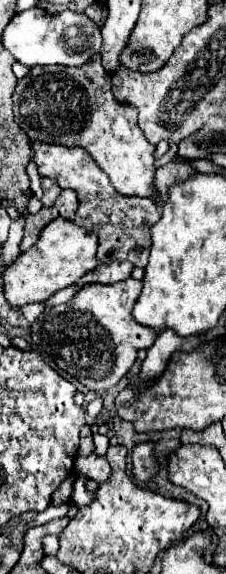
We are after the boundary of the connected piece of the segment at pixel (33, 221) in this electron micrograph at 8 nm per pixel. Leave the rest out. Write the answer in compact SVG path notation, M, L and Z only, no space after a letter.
M28 215L26 217L26 227L24 227L24 239L20 243L20 251L28 251L28 247L32 247L38 237L40 237L40 231L48 225L50 221L38 221L38 215Z

